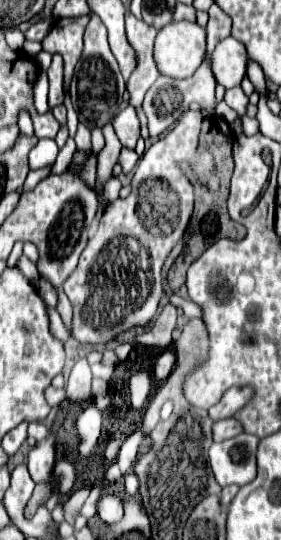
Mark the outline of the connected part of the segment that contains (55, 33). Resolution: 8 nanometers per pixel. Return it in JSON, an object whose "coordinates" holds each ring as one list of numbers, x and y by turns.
{"coordinates":[[78,16,78,18,60,18,54,22,52,32,48,38,42,40,42,46,46,52,62,54,64,58,64,90,68,94,70,82,74,76,74,68,82,56,84,50,84,30,88,26,90,18]]}

